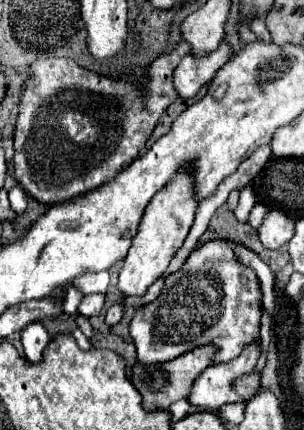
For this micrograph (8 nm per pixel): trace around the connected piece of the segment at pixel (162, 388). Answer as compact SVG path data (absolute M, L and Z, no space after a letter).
M206 344L206 346L198 346L170 362L164 364L136 364L132 368L132 384L136 386L136 390L142 394L144 398L144 408L146 410L168 410L168 406L180 398L186 398L192 390L194 380L206 370L206 366L212 364L214 354L218 352L218 348L214 344Z

